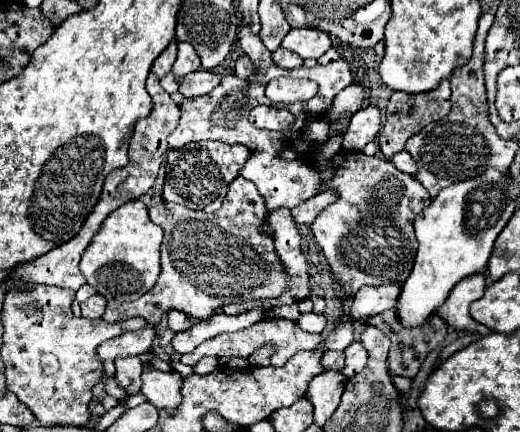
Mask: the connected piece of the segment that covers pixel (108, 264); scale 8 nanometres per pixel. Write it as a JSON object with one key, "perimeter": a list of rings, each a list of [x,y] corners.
{"perimeter":[[[140,200],[126,202],[116,208],[100,226],[86,248],[80,270],[88,284],[106,300],[132,302],[146,294],[158,280],[160,274],[160,244],[162,230],[148,218],[148,208]]]}

